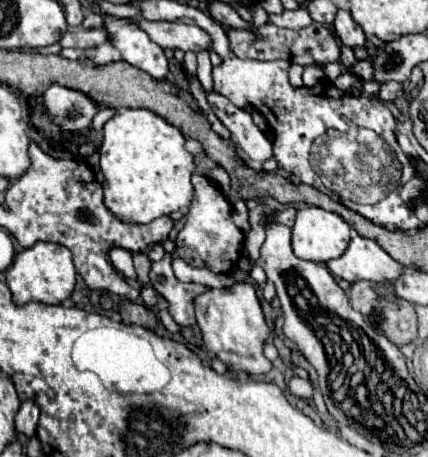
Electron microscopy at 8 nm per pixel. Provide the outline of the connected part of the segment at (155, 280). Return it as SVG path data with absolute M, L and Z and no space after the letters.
M165 254L161 262L151 262L151 284L153 288L169 302L169 314L179 326L193 326L195 324L195 312L193 312L193 300L201 292L205 292L205 286L199 284L183 284L175 278L171 270L171 254Z

